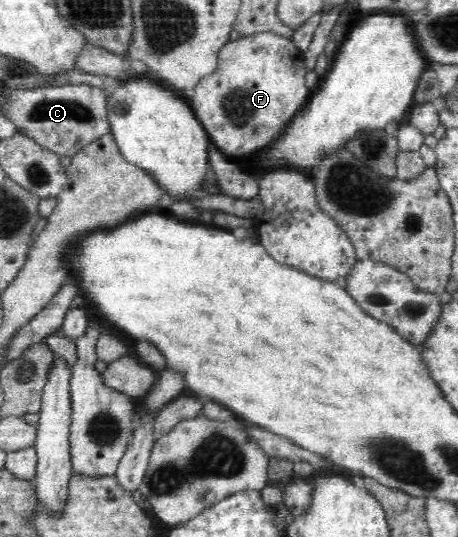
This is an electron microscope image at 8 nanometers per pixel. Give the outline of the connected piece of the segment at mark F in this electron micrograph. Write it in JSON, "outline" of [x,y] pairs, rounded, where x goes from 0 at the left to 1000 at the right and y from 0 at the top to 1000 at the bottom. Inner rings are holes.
{"outline":[[[596,60],[524,69],[513,78],[496,80],[476,97],[476,125],[469,134],[434,149],[417,177],[417,201],[426,216],[452,244],[459,266],[496,291],[526,291],[563,283],[579,270],[592,268],[614,251],[620,236],[653,209],[677,177],[668,156],[672,132],[664,123],[664,102],[642,82],[640,73],[620,73]]]}

